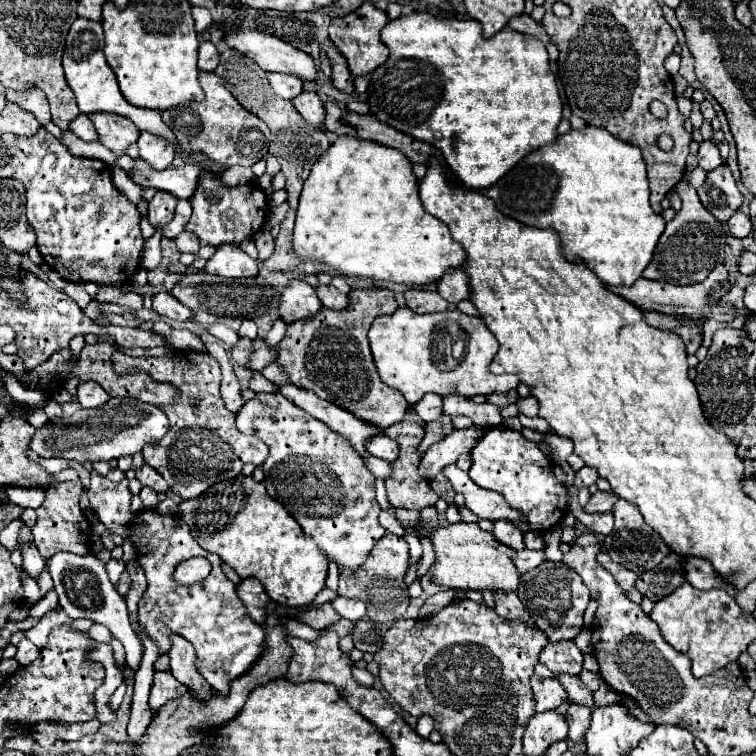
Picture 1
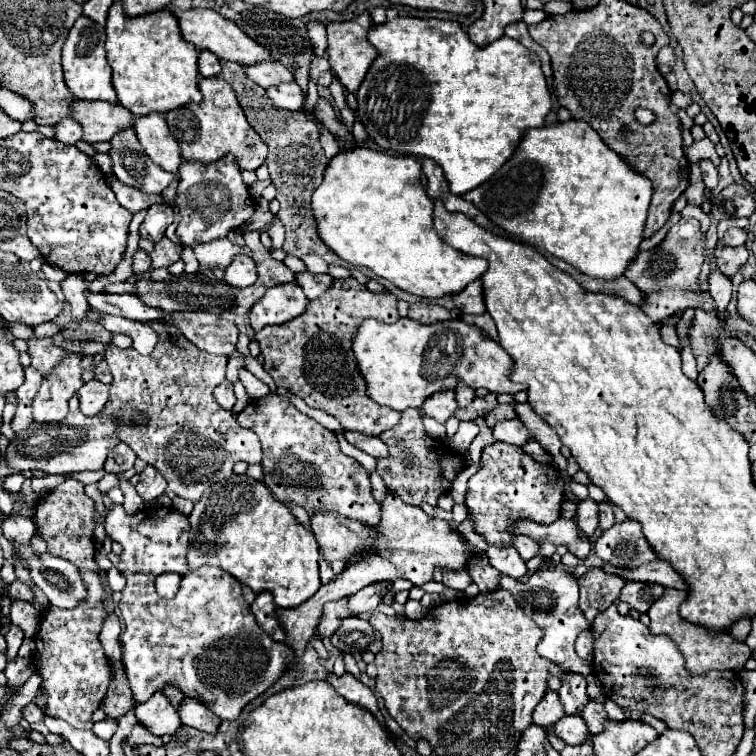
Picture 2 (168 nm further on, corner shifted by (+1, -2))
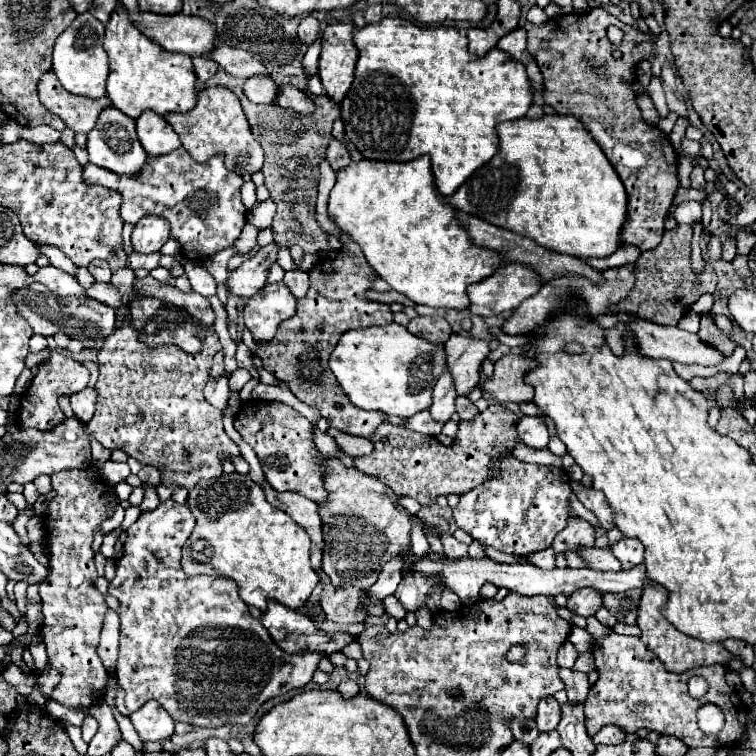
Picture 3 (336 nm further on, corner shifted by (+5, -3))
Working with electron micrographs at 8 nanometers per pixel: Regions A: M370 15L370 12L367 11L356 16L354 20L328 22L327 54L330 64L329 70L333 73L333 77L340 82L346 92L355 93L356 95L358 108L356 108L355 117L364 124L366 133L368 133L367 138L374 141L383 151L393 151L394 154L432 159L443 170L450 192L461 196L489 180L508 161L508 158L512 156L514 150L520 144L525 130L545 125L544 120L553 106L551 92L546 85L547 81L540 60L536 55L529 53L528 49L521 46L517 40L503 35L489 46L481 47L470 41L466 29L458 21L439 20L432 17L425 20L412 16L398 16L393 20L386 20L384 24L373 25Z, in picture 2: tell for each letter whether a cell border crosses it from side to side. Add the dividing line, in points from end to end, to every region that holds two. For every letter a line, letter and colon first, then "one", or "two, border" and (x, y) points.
A: two, border (373, 25), (369, 28), (366, 39), (375, 50), (376, 57), (367, 67), (355, 93)

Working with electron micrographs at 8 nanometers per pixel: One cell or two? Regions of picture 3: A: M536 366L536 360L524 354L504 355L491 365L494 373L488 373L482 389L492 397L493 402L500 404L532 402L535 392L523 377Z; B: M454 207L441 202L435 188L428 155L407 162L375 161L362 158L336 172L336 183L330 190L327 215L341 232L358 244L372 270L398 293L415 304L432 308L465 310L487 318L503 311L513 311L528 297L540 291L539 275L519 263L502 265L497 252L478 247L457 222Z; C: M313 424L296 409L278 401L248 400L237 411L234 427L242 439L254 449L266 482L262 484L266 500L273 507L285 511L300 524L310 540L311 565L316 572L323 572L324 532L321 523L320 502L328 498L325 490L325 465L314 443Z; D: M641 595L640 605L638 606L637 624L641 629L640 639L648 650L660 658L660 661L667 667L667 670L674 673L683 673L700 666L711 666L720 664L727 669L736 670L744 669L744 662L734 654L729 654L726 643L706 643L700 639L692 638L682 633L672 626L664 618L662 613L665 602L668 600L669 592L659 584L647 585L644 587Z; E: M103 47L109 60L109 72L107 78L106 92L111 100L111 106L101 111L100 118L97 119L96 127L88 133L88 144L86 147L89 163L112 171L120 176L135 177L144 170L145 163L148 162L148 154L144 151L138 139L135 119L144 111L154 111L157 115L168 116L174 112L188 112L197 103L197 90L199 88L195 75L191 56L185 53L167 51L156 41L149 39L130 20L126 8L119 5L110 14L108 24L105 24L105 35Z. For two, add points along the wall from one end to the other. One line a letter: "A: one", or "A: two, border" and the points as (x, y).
A: one
B: two, border (502, 265), (488, 276), (472, 283), (466, 289), (469, 302), (468, 307)
C: two, border (266, 482), (275, 490), (295, 491), (317, 503)
D: one
E: two, border (111, 106), (115, 106), (134, 119)

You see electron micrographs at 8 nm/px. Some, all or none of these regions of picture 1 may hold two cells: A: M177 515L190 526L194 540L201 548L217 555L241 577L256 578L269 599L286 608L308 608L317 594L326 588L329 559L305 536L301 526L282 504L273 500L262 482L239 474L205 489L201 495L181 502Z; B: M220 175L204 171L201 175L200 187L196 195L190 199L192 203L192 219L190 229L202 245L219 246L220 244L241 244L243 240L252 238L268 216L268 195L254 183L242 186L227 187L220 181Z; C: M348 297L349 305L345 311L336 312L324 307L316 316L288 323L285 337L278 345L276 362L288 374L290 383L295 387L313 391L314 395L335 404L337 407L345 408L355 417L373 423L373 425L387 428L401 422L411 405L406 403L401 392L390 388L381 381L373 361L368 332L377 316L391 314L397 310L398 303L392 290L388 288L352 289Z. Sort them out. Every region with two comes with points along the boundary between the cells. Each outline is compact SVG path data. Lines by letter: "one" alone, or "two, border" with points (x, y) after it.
A: one
B: one
C: one

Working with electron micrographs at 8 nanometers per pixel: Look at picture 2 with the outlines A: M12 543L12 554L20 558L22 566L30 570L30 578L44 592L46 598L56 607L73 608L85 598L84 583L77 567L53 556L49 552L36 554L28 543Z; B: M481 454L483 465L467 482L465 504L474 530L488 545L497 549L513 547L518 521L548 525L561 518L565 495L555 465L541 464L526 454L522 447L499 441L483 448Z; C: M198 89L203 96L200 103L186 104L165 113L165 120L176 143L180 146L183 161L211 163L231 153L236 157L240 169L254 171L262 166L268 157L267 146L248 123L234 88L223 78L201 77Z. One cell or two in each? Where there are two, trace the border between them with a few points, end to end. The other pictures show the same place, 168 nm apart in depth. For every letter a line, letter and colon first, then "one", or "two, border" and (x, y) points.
A: one
B: one
C: one

